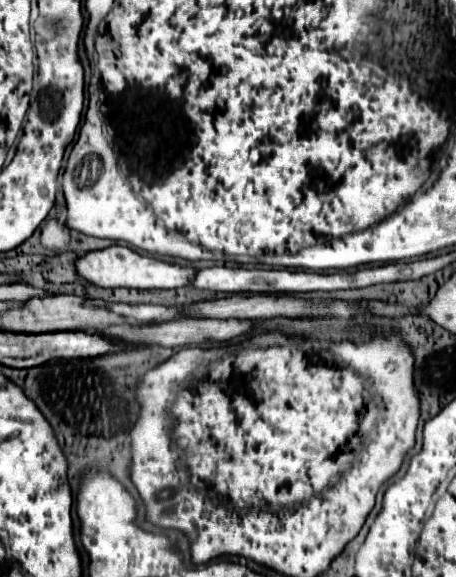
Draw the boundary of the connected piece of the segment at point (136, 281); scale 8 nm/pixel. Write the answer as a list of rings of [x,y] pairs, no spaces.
[[[109,246],[103,250],[91,250],[79,256],[75,260],[75,272],[85,278],[89,284],[99,286],[99,288],[147,288],[147,290],[157,290],[157,288],[179,288],[179,286],[189,286],[195,270],[183,268],[177,264],[169,264],[163,260],[155,260],[151,256],[141,256],[133,252],[127,246]]]

